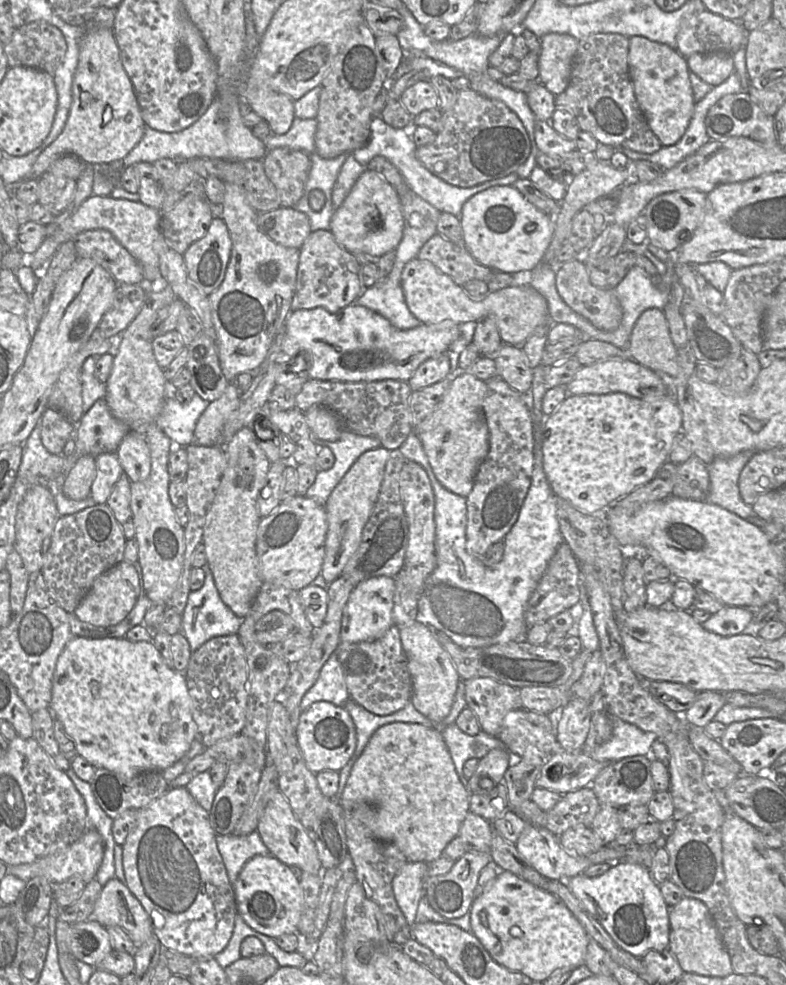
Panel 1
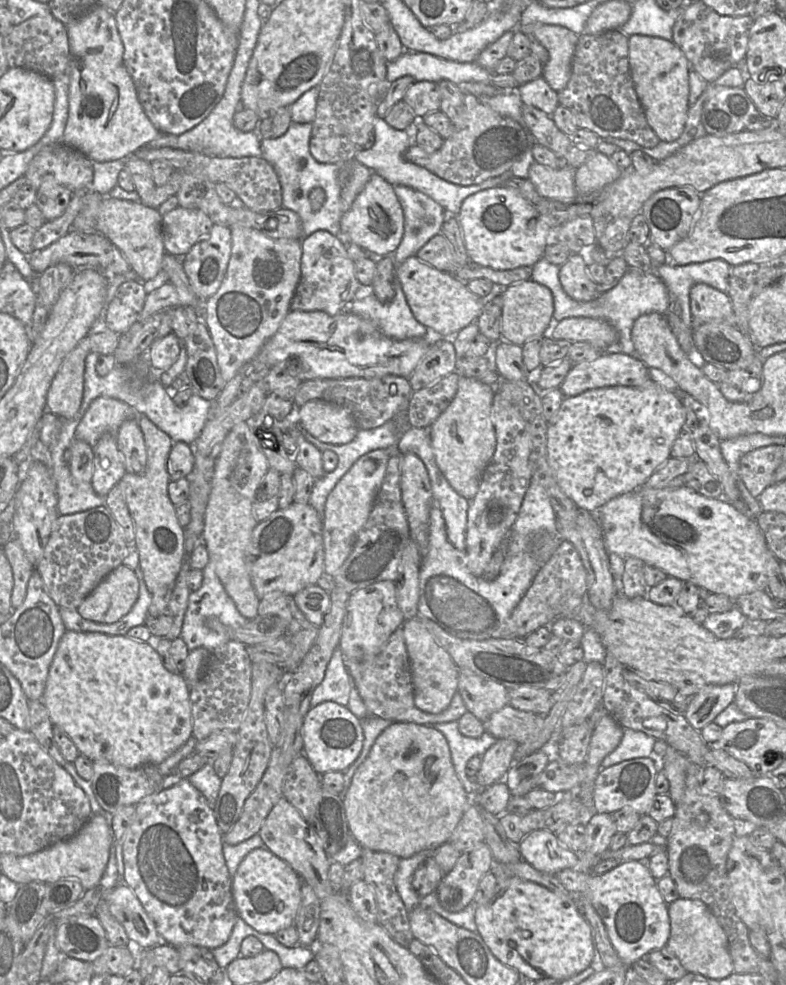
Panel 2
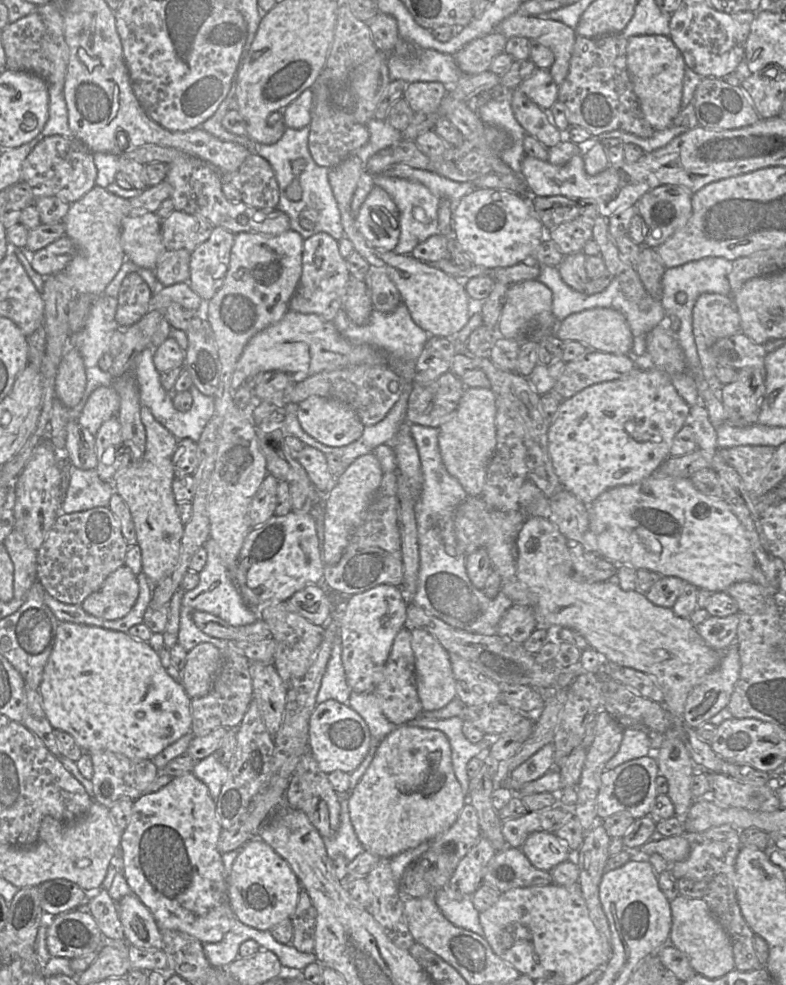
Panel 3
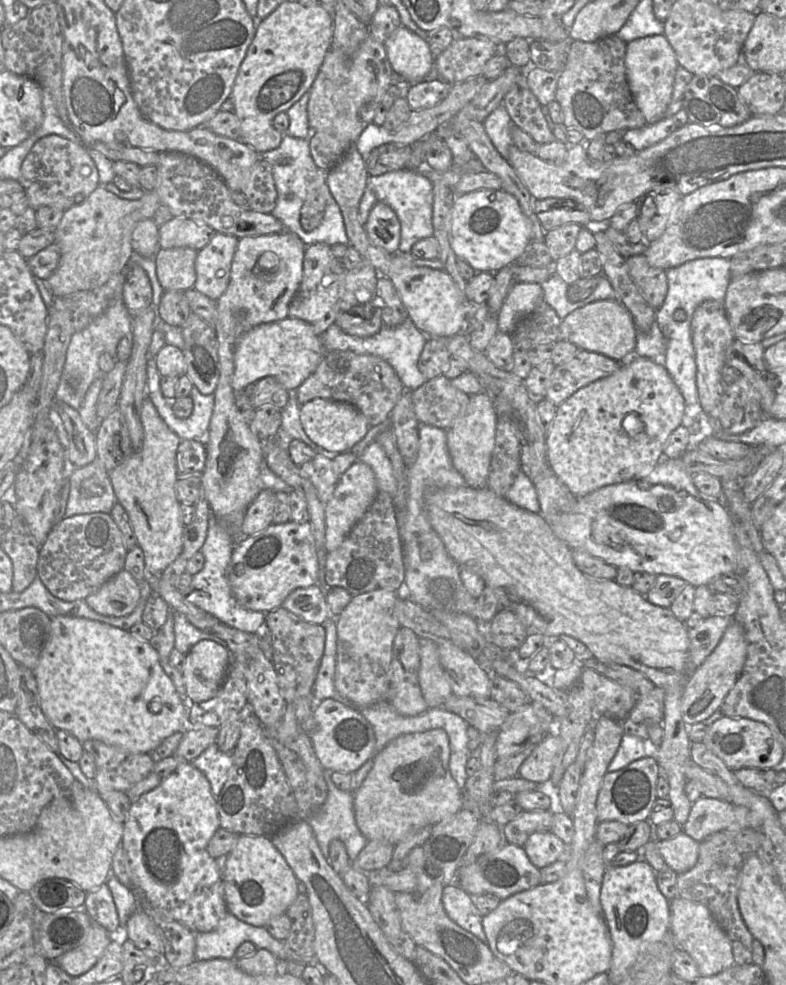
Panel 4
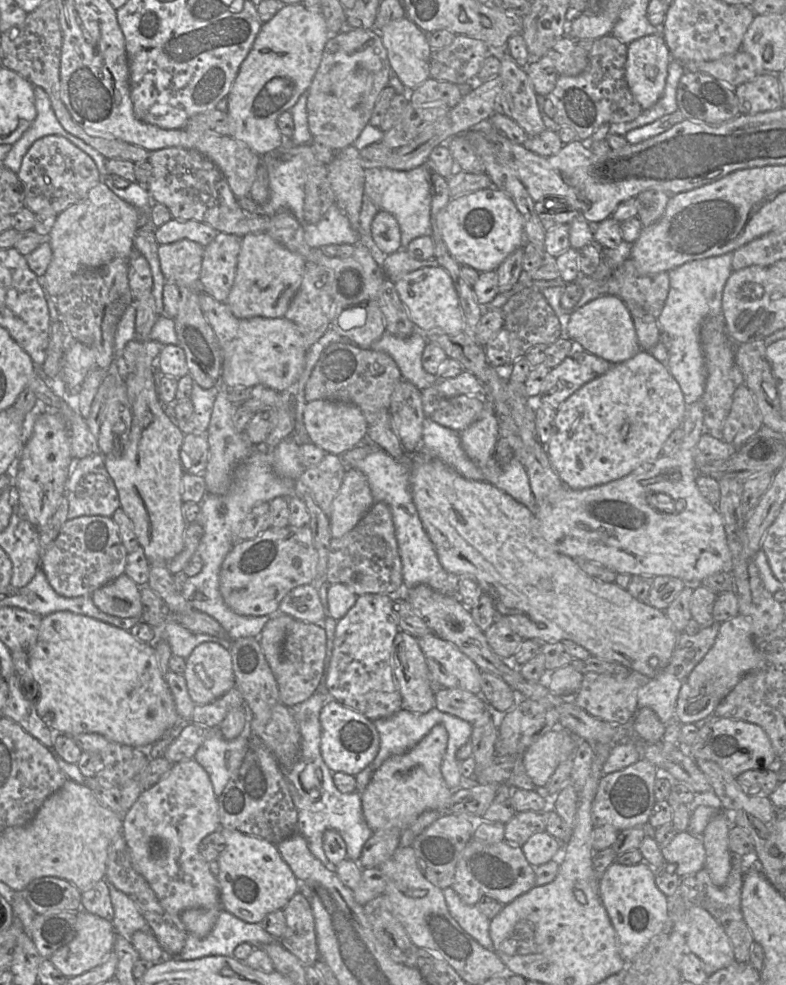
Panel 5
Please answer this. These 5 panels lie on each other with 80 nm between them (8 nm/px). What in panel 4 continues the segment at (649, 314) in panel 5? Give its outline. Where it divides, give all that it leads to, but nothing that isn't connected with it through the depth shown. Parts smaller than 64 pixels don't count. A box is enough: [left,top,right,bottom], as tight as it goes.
[626,254,668,311]

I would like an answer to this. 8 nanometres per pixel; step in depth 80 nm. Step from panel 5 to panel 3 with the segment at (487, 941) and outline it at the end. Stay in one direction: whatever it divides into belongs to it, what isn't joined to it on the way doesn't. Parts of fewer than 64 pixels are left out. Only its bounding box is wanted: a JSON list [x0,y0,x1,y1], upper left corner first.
[435,886,484,936]

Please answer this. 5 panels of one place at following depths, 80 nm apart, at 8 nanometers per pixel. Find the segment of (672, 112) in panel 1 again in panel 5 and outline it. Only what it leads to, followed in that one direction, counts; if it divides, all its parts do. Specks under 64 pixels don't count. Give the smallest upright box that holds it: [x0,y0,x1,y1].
[626,34,672,110]

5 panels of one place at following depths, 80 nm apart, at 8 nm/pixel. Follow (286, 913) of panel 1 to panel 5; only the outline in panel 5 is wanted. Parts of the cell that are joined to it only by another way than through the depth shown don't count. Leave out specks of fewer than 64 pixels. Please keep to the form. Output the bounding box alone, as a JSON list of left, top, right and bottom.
[217,827,299,923]

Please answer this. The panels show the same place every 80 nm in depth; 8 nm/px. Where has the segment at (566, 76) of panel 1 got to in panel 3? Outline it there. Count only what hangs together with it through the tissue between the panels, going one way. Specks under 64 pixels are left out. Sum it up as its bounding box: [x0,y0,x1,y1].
[496,12,577,86]

